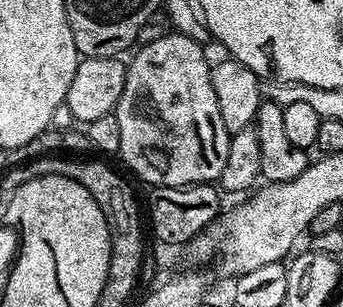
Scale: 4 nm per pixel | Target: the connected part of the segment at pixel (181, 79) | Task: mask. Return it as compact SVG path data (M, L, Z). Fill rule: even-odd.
M168 31L165 37L156 37L142 45L131 54L132 62L127 62L126 83L116 104L115 115L118 128L122 131L119 160L124 160L142 180L149 181L149 186L152 187L215 182L226 163L230 134L226 123L222 123L222 114L218 112L212 65L204 54L205 46L175 31Z

